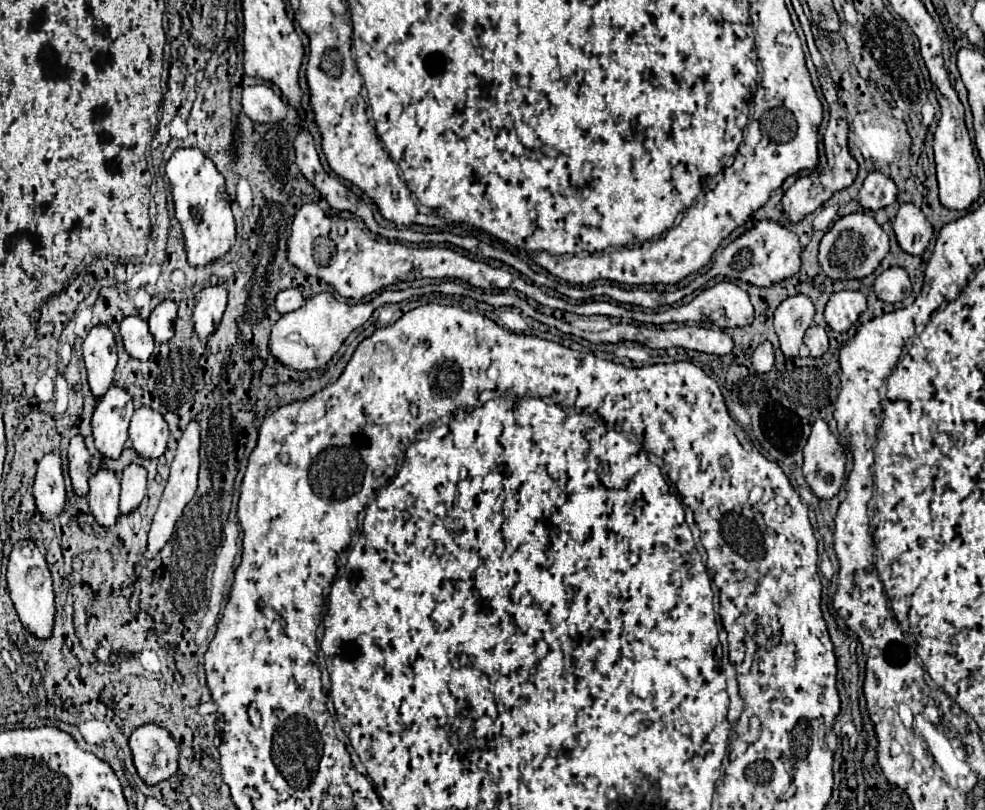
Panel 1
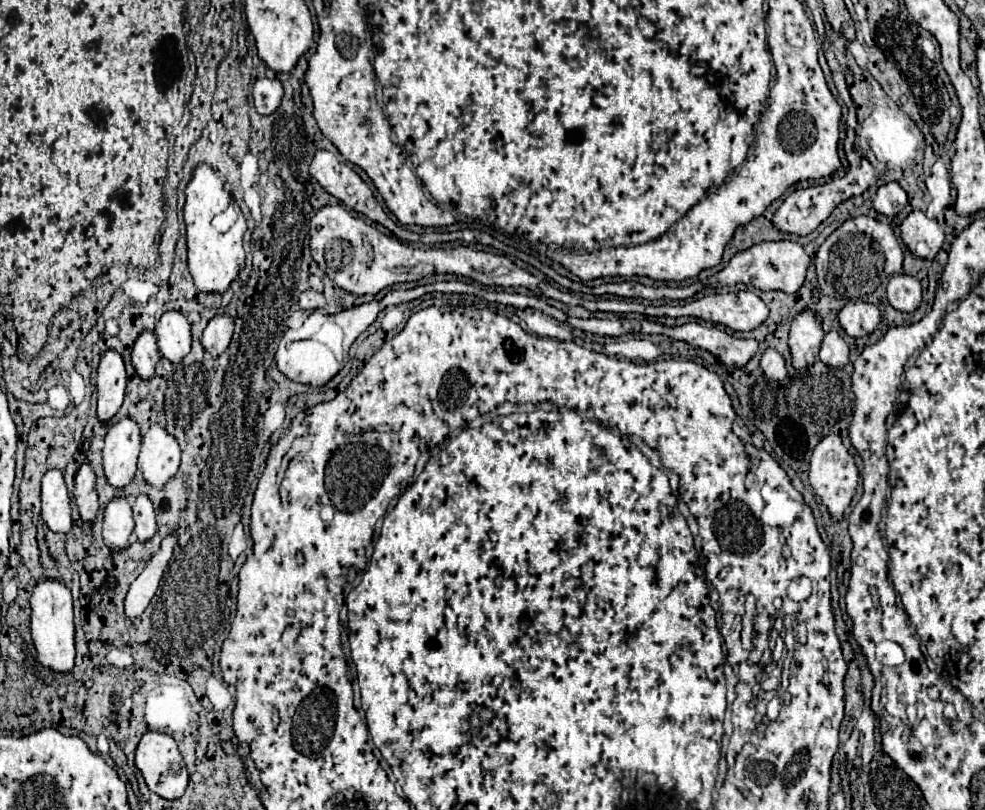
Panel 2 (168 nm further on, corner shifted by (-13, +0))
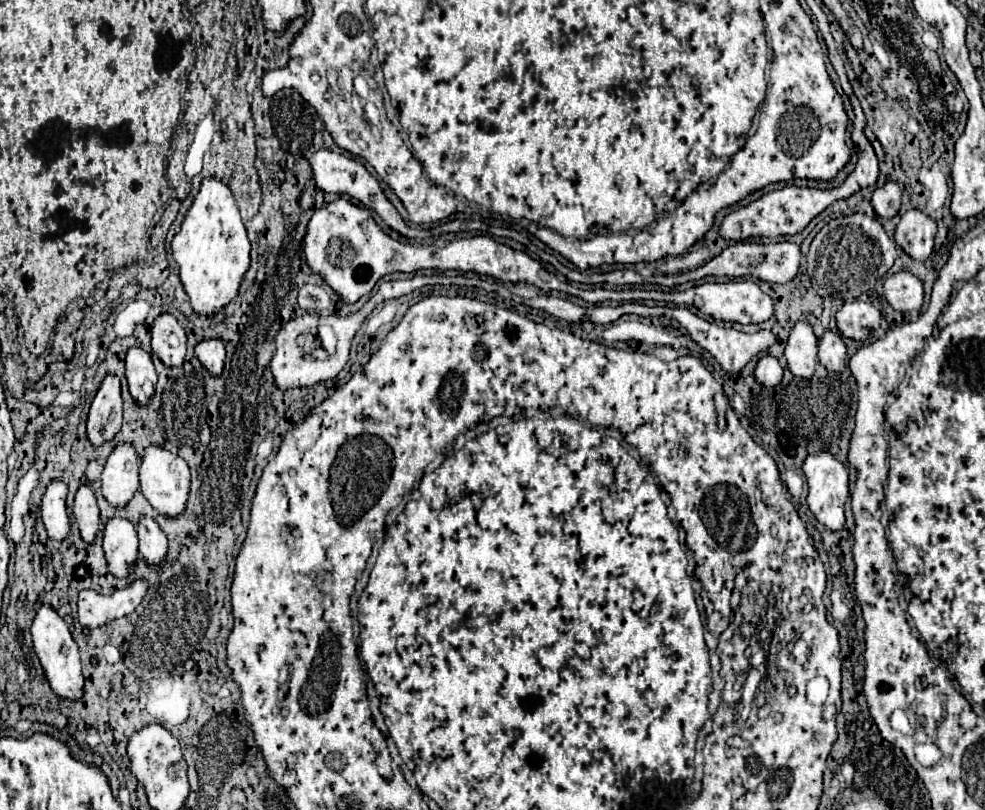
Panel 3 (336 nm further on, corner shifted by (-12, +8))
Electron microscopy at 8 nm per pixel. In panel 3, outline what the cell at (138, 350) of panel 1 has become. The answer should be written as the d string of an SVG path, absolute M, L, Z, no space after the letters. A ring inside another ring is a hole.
M130 348L126 354L126 380L130 394L138 404L148 404L154 386L156 386L156 370L152 364L150 352L144 348Z

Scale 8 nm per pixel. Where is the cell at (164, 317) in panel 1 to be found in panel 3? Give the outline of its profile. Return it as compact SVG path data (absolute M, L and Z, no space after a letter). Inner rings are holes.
M164 312L154 320L152 326L152 352L166 366L180 366L186 354L186 330L180 322Z

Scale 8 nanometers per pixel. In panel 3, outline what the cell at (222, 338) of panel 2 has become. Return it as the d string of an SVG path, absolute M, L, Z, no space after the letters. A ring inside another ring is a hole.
M204 338L196 344L196 356L212 376L218 376L222 372L224 354L226 352L224 352L222 338Z

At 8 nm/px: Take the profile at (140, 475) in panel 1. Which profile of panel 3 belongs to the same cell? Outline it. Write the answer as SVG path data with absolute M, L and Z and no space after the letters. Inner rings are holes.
M140 516L136 528L138 528L138 540L140 540L140 556L148 564L160 564L168 548L168 540L164 532L156 524L156 520L148 516Z

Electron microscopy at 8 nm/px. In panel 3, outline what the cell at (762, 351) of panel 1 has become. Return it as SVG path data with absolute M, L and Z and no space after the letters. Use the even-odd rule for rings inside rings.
M766 354L758 360L754 376L762 386L776 386L782 380L782 366L774 356Z

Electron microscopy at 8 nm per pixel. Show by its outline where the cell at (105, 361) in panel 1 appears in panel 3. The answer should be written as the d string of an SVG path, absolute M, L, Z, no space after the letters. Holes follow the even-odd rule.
M108 374L90 406L88 414L88 440L94 446L100 446L106 440L112 440L122 424L122 392L120 380L114 374Z

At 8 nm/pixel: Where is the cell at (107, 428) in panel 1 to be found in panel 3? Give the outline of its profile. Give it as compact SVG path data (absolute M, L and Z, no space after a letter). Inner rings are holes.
M116 444L102 472L102 494L112 506L126 506L138 490L140 456L132 444Z

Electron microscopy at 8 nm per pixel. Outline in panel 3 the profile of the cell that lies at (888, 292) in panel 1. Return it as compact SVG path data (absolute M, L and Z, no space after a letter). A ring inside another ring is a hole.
M906 270L894 272L884 280L884 296L894 310L906 314L916 312L922 308L922 298L924 298L922 282L912 272Z

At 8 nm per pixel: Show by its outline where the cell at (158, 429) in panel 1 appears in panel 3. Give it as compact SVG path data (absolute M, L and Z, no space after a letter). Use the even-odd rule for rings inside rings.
M152 444L140 464L140 490L146 500L166 516L178 516L184 512L188 502L188 488L190 488L190 470L184 458L166 450L162 444Z

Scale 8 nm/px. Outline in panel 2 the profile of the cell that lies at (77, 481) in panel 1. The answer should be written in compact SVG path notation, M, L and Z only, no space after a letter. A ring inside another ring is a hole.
M85 462L79 472L75 474L75 502L79 506L79 514L83 524L91 524L99 514L97 504L97 492L95 492L95 474L91 470L91 464Z

